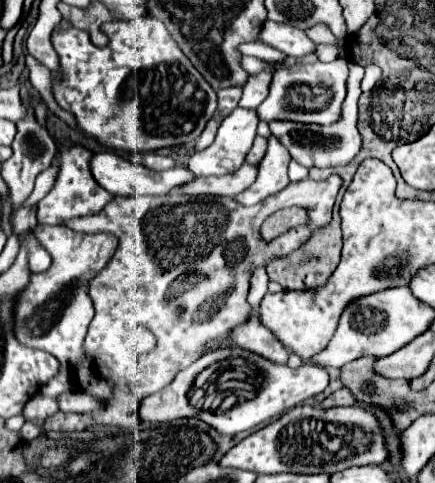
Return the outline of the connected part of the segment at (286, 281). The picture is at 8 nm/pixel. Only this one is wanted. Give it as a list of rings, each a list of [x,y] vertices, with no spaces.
[[[336,204],[334,206],[334,218],[326,228],[322,228],[320,232],[314,232],[312,238],[306,242],[306,246],[302,246],[300,250],[296,250],[288,258],[280,258],[280,260],[270,262],[266,272],[268,272],[268,278],[278,282],[284,290],[318,288],[330,278],[330,274],[338,266],[340,252],[342,252],[342,230],[340,230],[340,216],[338,216],[338,204]]]

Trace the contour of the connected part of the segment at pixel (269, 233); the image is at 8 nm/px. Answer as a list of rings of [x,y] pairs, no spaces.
[[[286,208],[286,210],[278,210],[276,214],[268,216],[266,222],[262,224],[262,236],[264,240],[274,240],[280,234],[284,234],[288,228],[304,224],[308,220],[306,210],[304,208]]]

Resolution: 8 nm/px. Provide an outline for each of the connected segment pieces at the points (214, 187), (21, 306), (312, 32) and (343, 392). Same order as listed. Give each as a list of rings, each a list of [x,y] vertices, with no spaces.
[[[244,162],[244,166],[228,176],[210,176],[210,178],[194,178],[188,184],[176,188],[182,194],[212,194],[212,196],[228,196],[234,198],[242,190],[246,190],[256,180],[256,166]]]
[[[36,226],[34,228],[38,242],[52,257],[52,268],[44,274],[32,274],[30,284],[18,298],[16,306],[16,336],[22,344],[30,348],[40,348],[58,358],[62,370],[40,389],[40,394],[32,398],[24,408],[24,418],[42,422],[58,410],[58,396],[72,387],[74,380],[70,370],[84,360],[84,336],[88,324],[92,322],[94,306],[88,294],[90,280],[108,264],[112,258],[118,238],[108,232],[84,234],[70,230],[66,226]]]
[[[322,22],[316,24],[316,26],[310,26],[310,28],[306,30],[306,34],[308,34],[308,38],[310,38],[314,44],[322,44],[322,42],[340,42],[340,44],[344,44],[342,40],[334,38],[334,34],[332,34],[332,32],[328,30],[328,26],[324,26]]]
[[[344,386],[340,390],[336,390],[334,394],[330,394],[328,398],[322,400],[322,408],[334,408],[334,406],[354,406],[356,398],[352,398],[352,392]]]

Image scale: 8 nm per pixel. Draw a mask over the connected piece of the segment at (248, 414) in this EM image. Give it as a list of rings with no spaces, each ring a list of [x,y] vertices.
[[[220,348],[204,354],[192,366],[180,370],[180,374],[176,374],[176,378],[164,390],[144,398],[144,402],[140,404],[140,418],[144,422],[164,424],[164,422],[172,422],[174,418],[194,416],[198,420],[204,420],[222,434],[238,434],[242,430],[252,430],[256,426],[262,426],[270,422],[274,416],[282,416],[286,410],[302,404],[306,398],[320,394],[328,386],[328,380],[330,380],[328,372],[322,366],[314,366],[314,362],[302,362],[302,366],[298,368],[276,366],[276,362],[260,358],[258,354],[252,354],[242,348]]]

